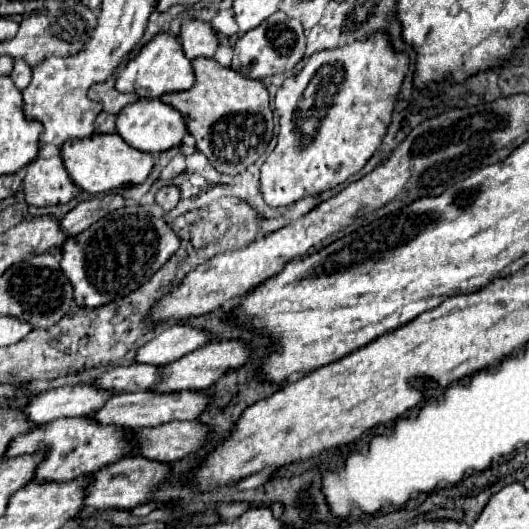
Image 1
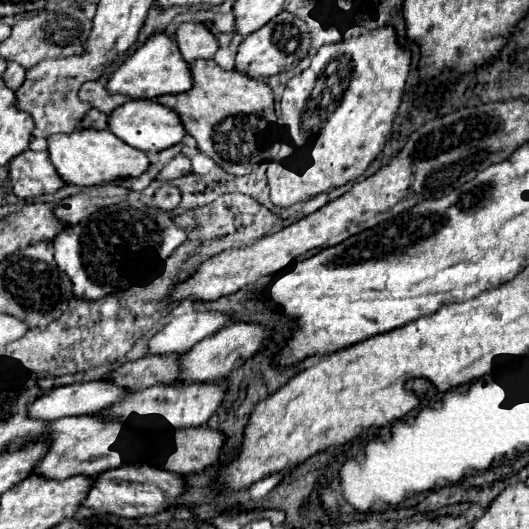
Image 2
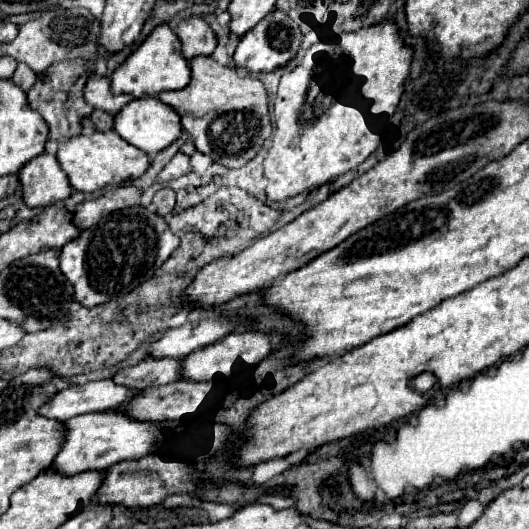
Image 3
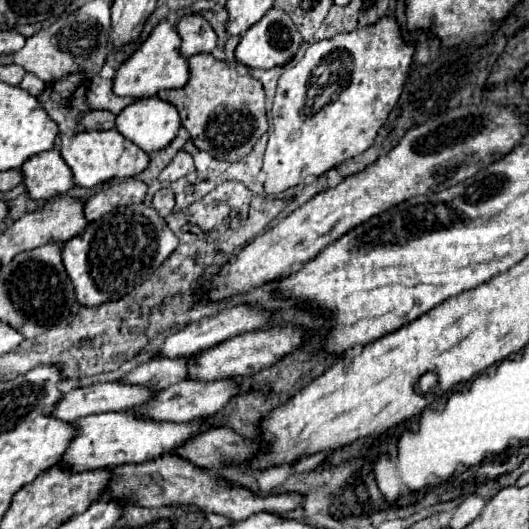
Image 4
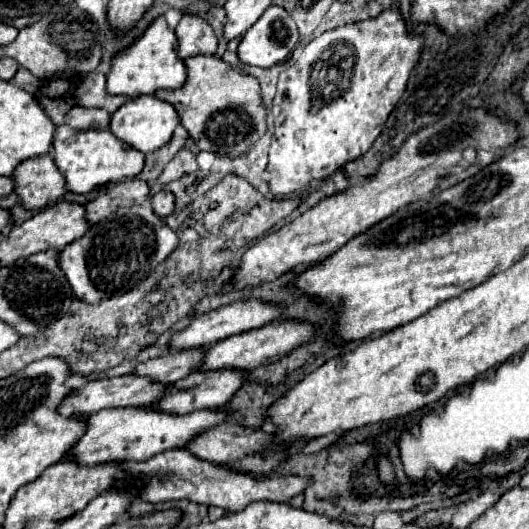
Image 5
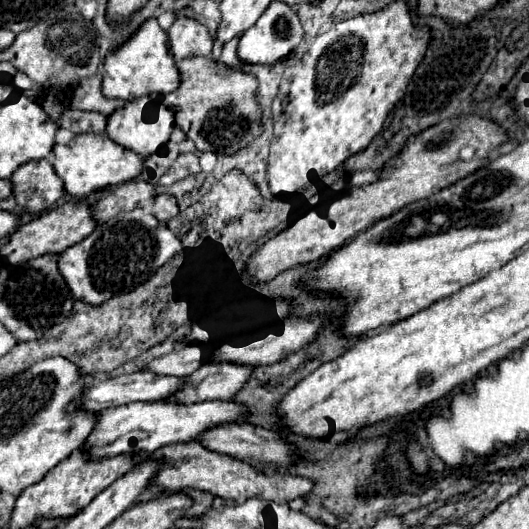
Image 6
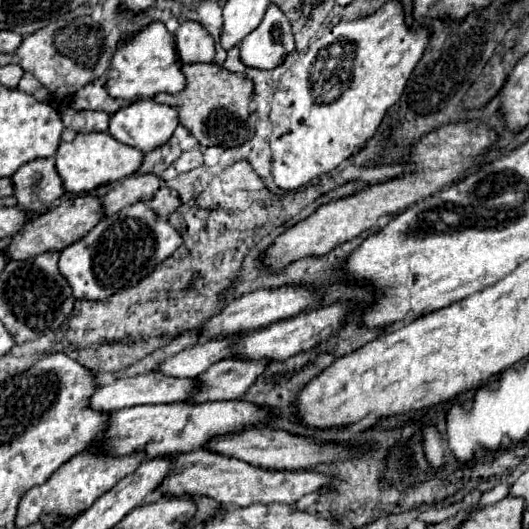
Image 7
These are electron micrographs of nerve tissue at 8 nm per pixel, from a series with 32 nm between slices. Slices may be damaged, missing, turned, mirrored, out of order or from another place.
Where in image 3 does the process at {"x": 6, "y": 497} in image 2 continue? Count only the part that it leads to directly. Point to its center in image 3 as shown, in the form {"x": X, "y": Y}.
{"x": 37, "y": 509}

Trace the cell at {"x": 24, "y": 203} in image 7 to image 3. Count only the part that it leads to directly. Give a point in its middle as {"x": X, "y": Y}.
{"x": 43, "y": 181}

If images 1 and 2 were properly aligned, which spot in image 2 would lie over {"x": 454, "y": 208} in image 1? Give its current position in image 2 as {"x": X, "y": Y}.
{"x": 455, "y": 212}

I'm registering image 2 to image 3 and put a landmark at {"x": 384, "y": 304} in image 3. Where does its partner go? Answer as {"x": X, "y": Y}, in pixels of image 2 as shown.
{"x": 382, "y": 304}

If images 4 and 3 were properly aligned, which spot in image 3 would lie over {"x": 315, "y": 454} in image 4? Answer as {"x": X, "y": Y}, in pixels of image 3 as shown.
{"x": 312, "y": 443}

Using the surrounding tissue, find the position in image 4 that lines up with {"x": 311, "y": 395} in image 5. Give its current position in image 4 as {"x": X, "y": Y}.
{"x": 317, "y": 402}

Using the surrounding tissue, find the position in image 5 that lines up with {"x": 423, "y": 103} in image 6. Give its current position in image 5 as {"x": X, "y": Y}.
{"x": 423, "y": 105}

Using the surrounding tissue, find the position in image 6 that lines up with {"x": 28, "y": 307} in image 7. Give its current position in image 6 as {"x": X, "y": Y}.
{"x": 28, "y": 308}

